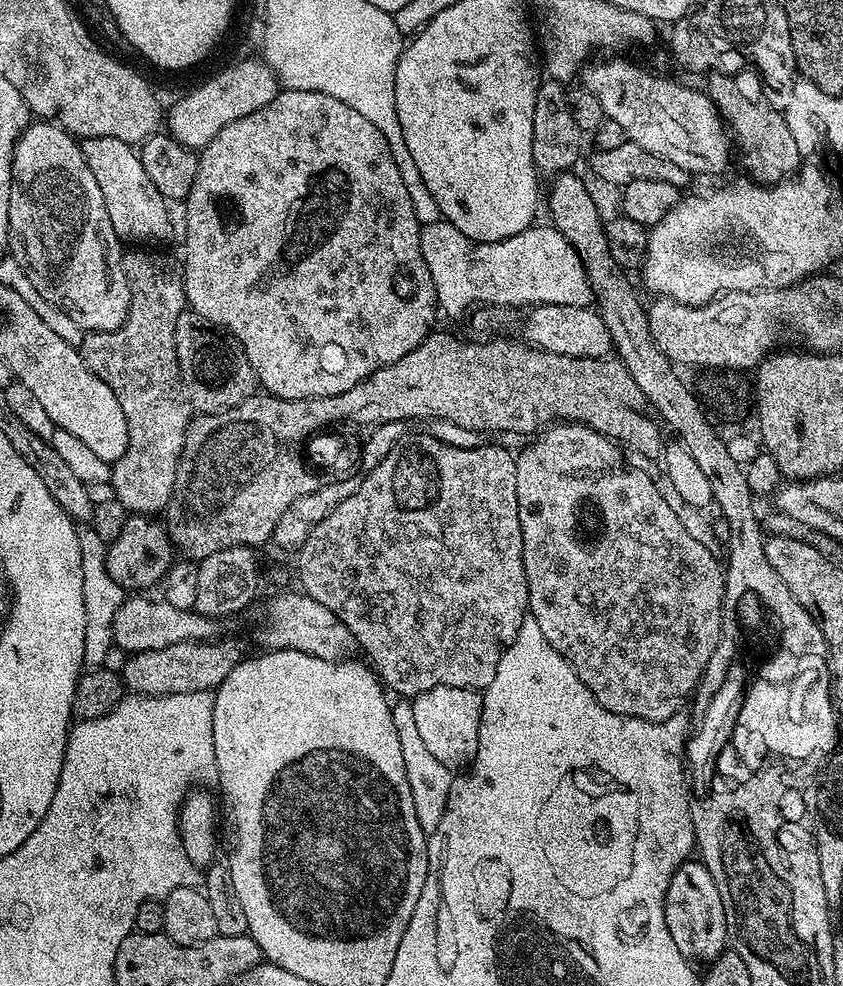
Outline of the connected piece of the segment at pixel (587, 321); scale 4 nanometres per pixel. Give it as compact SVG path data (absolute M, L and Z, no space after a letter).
M538 304L534 308L527 309L523 316L524 325L521 326L519 335L523 343L530 344L534 348L541 348L550 354L566 354L574 358L603 360L613 355L610 332L595 307Z

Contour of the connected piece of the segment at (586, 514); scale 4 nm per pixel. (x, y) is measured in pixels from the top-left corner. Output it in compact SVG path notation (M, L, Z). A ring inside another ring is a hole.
M556 422L545 427L533 440L536 441L526 445L516 456L518 522L522 526L522 562L526 570L530 619L538 622L542 634L546 634L546 642L550 642L550 646L554 646L554 650L566 658L580 681L606 710L625 714L671 714L681 711L685 707L684 699L687 696L689 699L695 693L706 670L706 662L710 662L710 654L714 654L716 643L720 640L722 621L726 616L723 612L726 606L725 565L682 527L674 510L666 506L662 494L654 490L654 482L647 471L629 463L625 449L609 436L603 436L584 424Z

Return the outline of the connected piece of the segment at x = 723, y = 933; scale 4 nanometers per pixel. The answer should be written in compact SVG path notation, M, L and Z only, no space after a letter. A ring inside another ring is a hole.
M689 858L674 870L670 886L666 890L664 913L666 930L670 930L674 946L678 946L678 950L688 961L711 962L729 947L730 937L726 926L726 910L722 906L722 894L718 894L718 886L714 886L710 870L706 870L699 859Z

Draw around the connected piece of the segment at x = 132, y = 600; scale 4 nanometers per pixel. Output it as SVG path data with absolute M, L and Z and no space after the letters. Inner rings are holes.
M132 594L125 599L113 622L113 641L125 652L135 654L146 650L162 650L187 640L212 640L217 635L217 621L195 610L177 610L162 598L147 600L147 595Z

